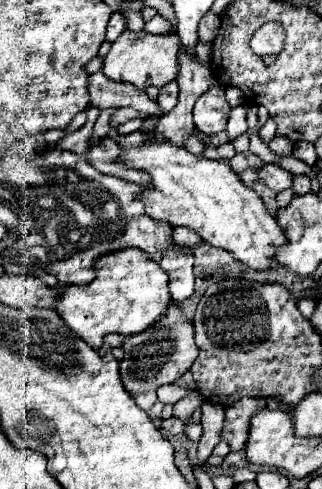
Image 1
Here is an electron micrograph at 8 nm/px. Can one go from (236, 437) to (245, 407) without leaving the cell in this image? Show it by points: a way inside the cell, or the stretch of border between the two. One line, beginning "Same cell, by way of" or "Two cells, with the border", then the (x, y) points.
Same cell, by way of (242, 423)

